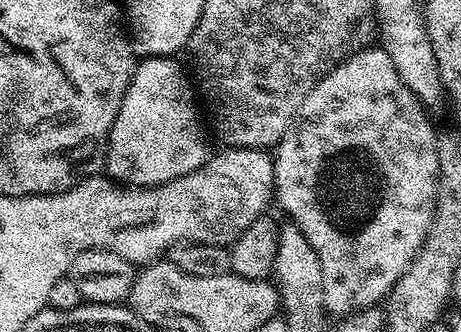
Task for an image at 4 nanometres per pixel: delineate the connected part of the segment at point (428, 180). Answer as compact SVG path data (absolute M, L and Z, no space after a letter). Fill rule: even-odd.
M373 44L369 50L360 50L352 54L341 66L328 71L317 81L316 87L308 93L300 106L300 113L292 123L291 130L284 133L284 139L274 148L274 176L276 189L274 198L277 203L292 206L296 214L312 214L312 226L324 230L322 261L324 263L324 308L329 315L343 316L356 310L365 310L371 306L380 306L394 288L394 284L406 272L414 256L422 248L430 232L430 224L436 211L436 193L440 187L441 147L436 147L436 134L432 131L432 122L428 119L429 111L420 105L420 101L402 84L402 76L394 69L394 60L379 45Z

